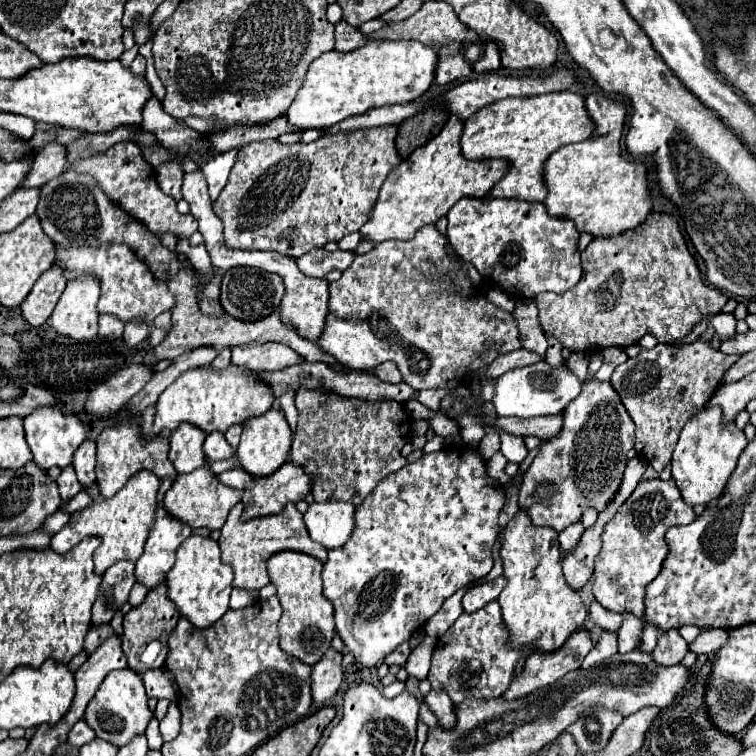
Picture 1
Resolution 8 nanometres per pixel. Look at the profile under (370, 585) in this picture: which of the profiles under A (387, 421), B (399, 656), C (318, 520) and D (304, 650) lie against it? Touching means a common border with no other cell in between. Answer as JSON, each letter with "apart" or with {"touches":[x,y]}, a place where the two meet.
{"A":{"touches":[379,483]},"B":{"touches":[395,649]},"C":{"touches":[351,533]},"D":{"touches":[327,597]}}

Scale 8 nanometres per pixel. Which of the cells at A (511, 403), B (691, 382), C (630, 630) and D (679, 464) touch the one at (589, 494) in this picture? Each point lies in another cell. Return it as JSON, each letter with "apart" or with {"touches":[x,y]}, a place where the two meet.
{"A":{"touches":[574,398]},"B":{"touches":[625,410]},"C":"apart","D":"apart"}

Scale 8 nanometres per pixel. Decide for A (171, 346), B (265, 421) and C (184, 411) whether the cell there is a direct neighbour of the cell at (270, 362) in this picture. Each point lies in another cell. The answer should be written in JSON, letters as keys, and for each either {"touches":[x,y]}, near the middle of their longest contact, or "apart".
{"A":{"touches":[274,341]},"B":"apart","C":{"touches":[246,366]}}

